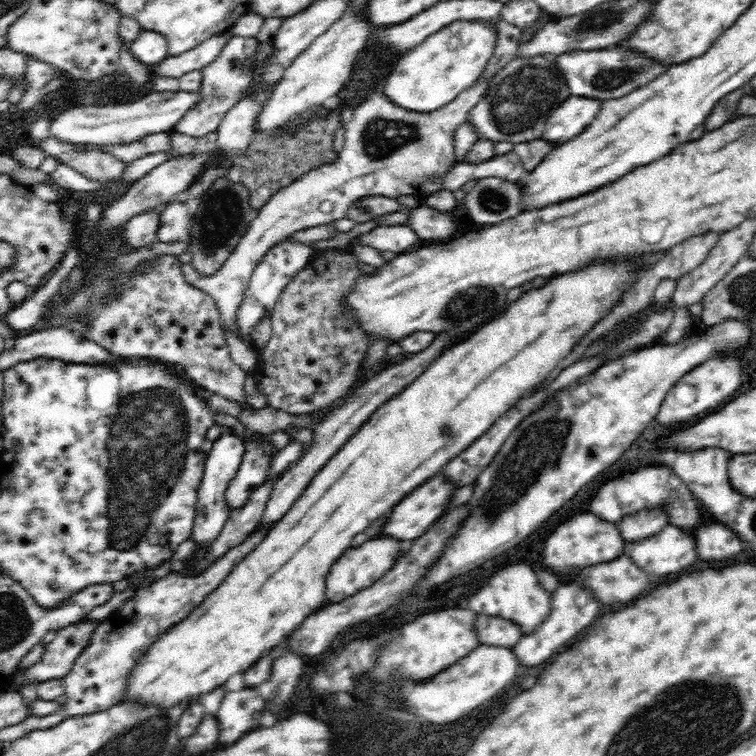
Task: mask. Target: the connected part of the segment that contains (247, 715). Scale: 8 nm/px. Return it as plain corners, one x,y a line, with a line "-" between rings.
244,687
226,692
214,717
219,729
218,748
228,748
260,728
264,712
265,700
257,689

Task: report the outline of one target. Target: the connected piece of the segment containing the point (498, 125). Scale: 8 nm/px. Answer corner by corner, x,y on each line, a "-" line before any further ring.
516,55
496,76
488,80
488,92
470,110
467,122
471,124
479,139
494,142
530,142
541,138
536,126
545,125
546,119
571,94
566,79
560,76
555,55

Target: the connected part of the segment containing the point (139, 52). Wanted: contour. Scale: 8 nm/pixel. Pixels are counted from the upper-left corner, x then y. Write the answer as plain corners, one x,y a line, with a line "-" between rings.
143,30
132,42
128,42
130,52
144,64
158,64
168,57
168,41
164,34

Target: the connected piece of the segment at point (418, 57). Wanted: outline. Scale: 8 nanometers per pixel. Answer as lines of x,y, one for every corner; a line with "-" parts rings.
454,20
395,60
380,92
403,109
421,113
439,109
478,82
494,58
499,27
494,20

